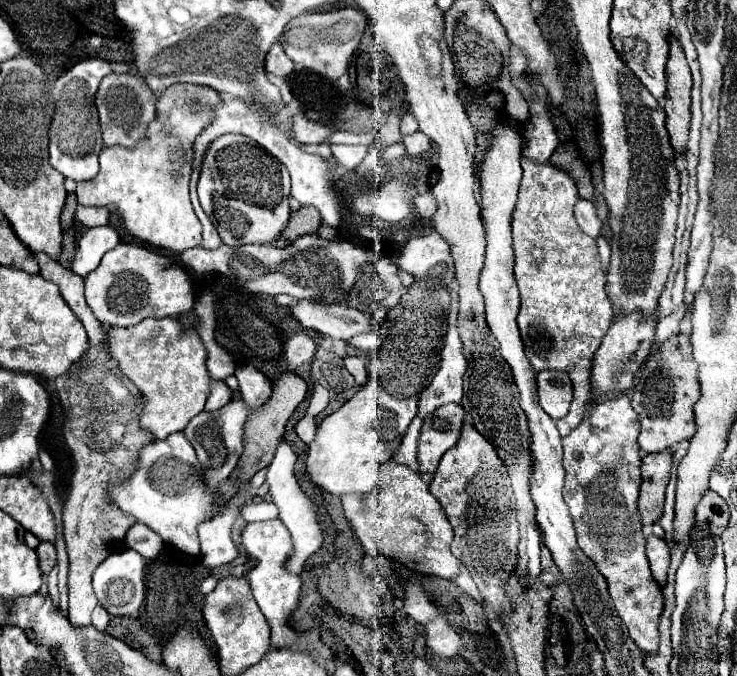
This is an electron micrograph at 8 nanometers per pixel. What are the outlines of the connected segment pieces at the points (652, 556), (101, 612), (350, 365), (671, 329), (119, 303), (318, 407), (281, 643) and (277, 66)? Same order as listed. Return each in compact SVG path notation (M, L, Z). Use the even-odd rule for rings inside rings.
M655 535L647 537L647 557L651 563L651 571L653 577L657 579L657 583L663 587L667 583L667 569L669 569L669 547L665 543L665 539L659 539Z
M97 605L97 609L93 611L93 625L95 625L99 631L105 631L107 625L109 625L109 613L107 613L101 605Z
M365 355L363 357L345 357L345 369L353 375L355 385L359 385L359 387L365 385L369 379L367 365L369 365L369 359Z
M673 313L673 315L667 315L667 317L661 317L659 319L659 325L657 325L657 343L661 343L661 341L665 341L667 337L671 337L671 335L675 335L681 327L679 327L679 323L681 323L681 313L677 315L677 313Z
M119 243L103 255L101 265L85 277L85 299L101 323L115 327L131 327L147 317L175 317L195 303L189 277L181 267L133 243Z
M315 383L315 393L313 393L313 397L311 397L311 405L309 405L309 415L313 415L313 417L317 417L325 407L327 407L327 403L329 403L329 395L327 395L327 391L319 385L319 383Z
M279 519L247 523L241 531L241 545L249 557L257 559L257 567L249 571L247 581L253 589L253 597L271 625L271 647L283 649L295 641L295 631L289 627L289 617L299 603L302 581L299 575L289 573L283 565L293 554L293 543L287 527Z
M275 43L265 59L265 69L273 75L279 75L279 77L289 77L293 71L295 71L295 65L293 61L283 53L283 45L281 43Z

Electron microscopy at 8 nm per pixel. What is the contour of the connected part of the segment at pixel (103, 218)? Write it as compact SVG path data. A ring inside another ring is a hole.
M77 207L77 221L85 227L99 227L107 225L109 221L109 211L105 207Z

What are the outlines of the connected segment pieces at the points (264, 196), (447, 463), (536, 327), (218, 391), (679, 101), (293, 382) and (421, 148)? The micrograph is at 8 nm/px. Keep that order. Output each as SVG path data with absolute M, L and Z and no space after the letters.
M223 135L215 139L203 159L201 177L197 183L199 201L211 223L215 225L219 237L227 247L239 247L239 245L265 245L275 239L279 239L279 233L283 233L287 221L291 219L289 209L289 197L291 197L291 181L287 169L271 157L265 149L251 145L243 135Z
M465 423L457 445L441 457L429 489L439 499L453 525L455 539L451 553L465 563L485 603L493 605L493 611L501 617L501 613L511 611L511 601L503 593L503 583L517 563L519 527L507 467L491 447L493 445L479 435L473 425Z
M521 159L523 167L523 179L519 187L519 201L513 211L513 249L515 249L515 279L521 291L521 309L517 315L519 333L525 343L525 355L531 361L531 367L539 373L545 369L555 369L569 373L569 379L573 383L573 405L569 413L557 421L557 429L561 437L567 437L589 413L591 405L595 403L593 387L591 387L591 361L595 351L601 345L603 335L607 333L613 309L611 301L605 293L605 273L601 271L599 255L597 255L597 243L593 237L587 237L573 215L575 201L579 199L575 179L557 167L551 165L551 161L537 163Z
M211 379L211 393L207 397L205 411L219 411L223 405L227 405L231 401L231 397L233 397L233 393L223 381Z
M671 37L671 51L667 59L667 131L675 155L685 155L687 133L691 127L691 71L681 45Z
M285 373L281 375L279 379L273 381L273 395L271 399L267 401L267 405L259 411L253 411L245 423L245 435L243 435L243 441L245 441L245 451L241 455L241 461L239 461L239 473L235 479L239 481L251 481L251 477L267 467L271 461L273 461L273 455L275 455L275 449L279 445L279 441L283 441L283 433L285 433L285 423L287 419L293 415L293 411L297 409L297 405L307 397L307 383L295 375L295 373Z
M415 131L411 135L403 135L403 145L407 149L407 155L411 157L417 157L417 155L423 155L427 153L431 147L433 147L433 141L421 133L421 131Z

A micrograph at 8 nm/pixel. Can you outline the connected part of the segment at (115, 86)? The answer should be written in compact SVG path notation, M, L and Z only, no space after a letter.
M109 73L101 81L101 87L95 99L105 145L131 147L135 145L135 141L143 139L147 135L147 125L155 119L155 101L157 101L155 93L147 87L143 79L139 79L139 75Z

